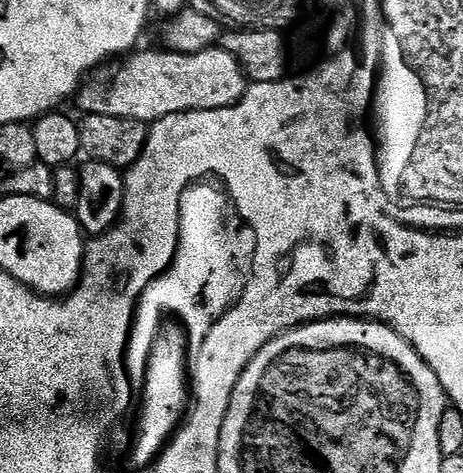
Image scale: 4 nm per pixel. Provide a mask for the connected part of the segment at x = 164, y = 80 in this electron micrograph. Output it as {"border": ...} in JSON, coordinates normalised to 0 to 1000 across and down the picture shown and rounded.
{"border":[[[475,97],[430,106],[430,114],[387,114],[363,106],[346,106],[348,110],[305,108],[289,108],[276,125],[261,131],[272,131],[272,135],[261,135],[255,144],[248,140],[251,133],[235,131],[216,144],[203,144],[184,163],[162,205],[162,220],[177,228],[177,239],[194,245],[205,241],[283,245],[322,266],[328,264],[330,256],[350,254],[369,241],[497,228],[499,222],[514,220],[529,199],[533,184],[529,150],[516,140],[512,125],[499,114],[490,114]]]}

